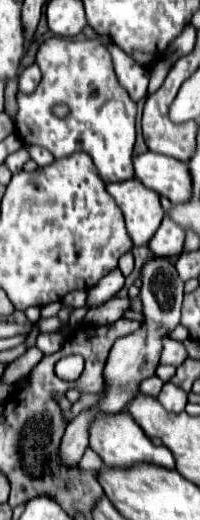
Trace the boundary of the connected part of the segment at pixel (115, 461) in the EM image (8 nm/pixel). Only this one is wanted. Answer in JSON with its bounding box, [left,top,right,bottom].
[89,414,175,470]

